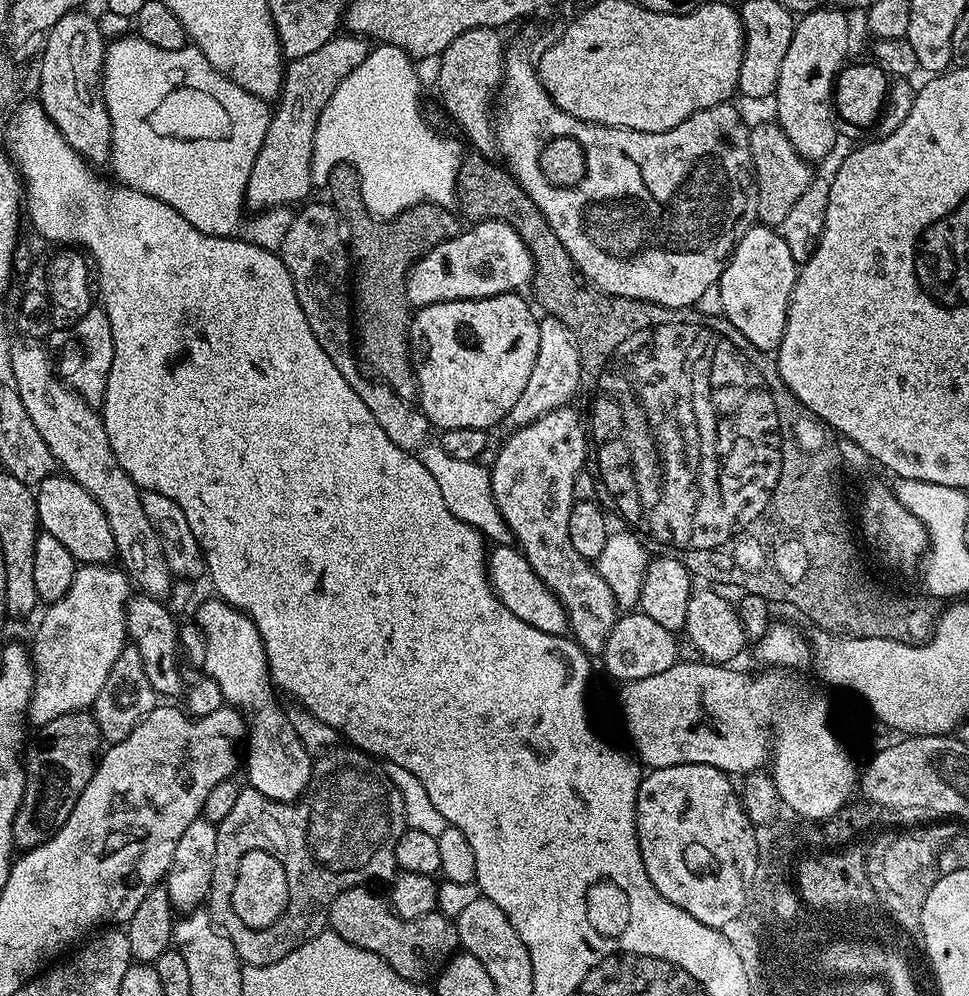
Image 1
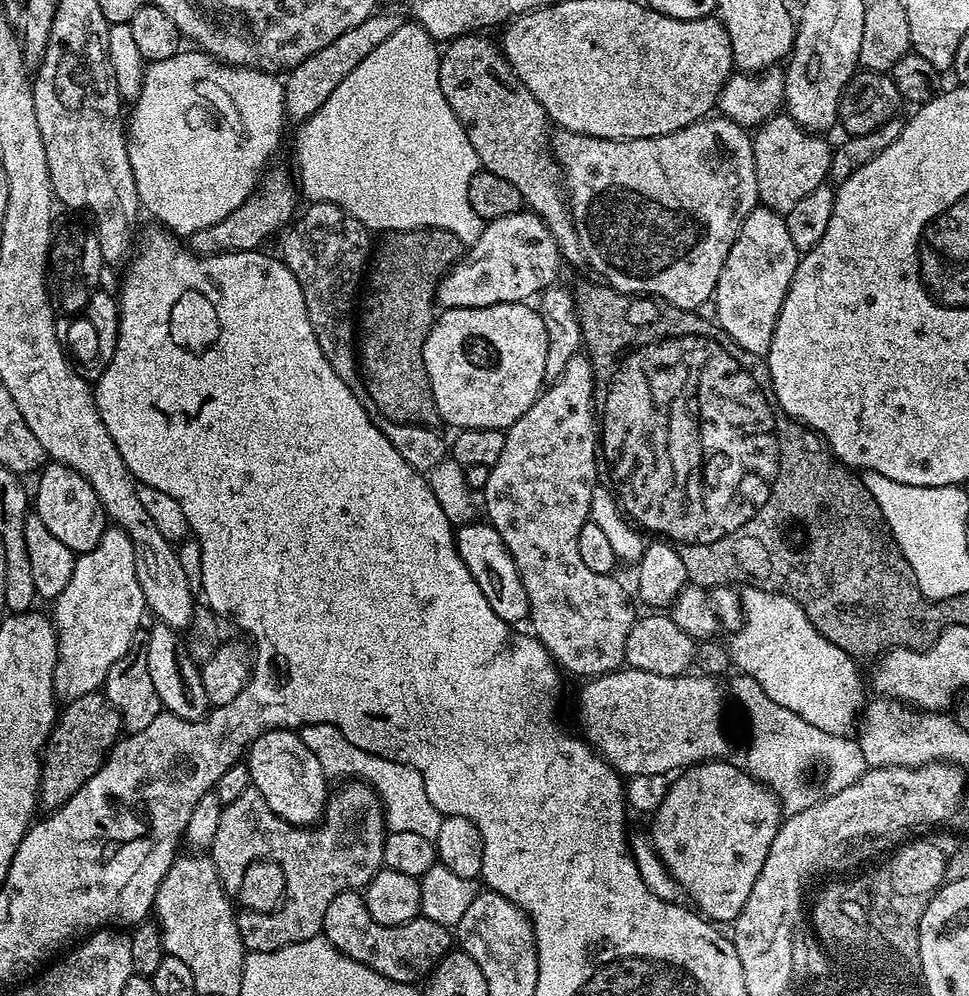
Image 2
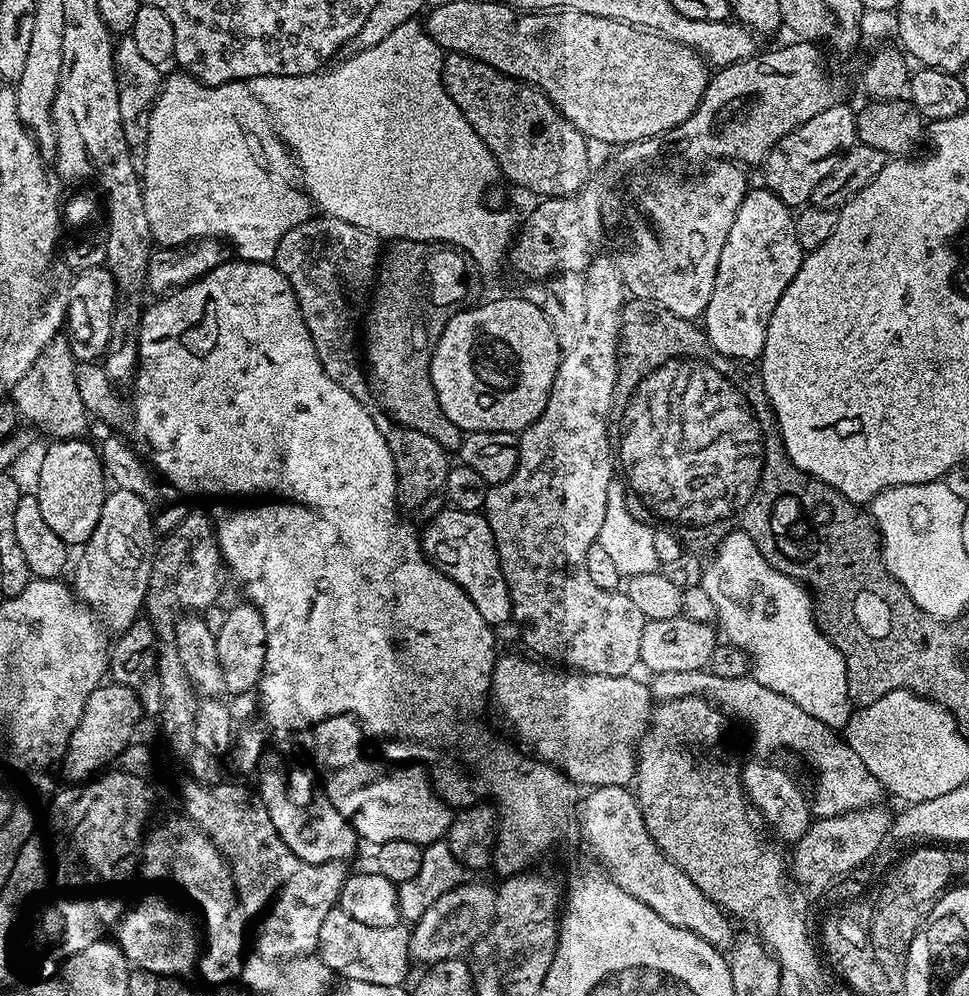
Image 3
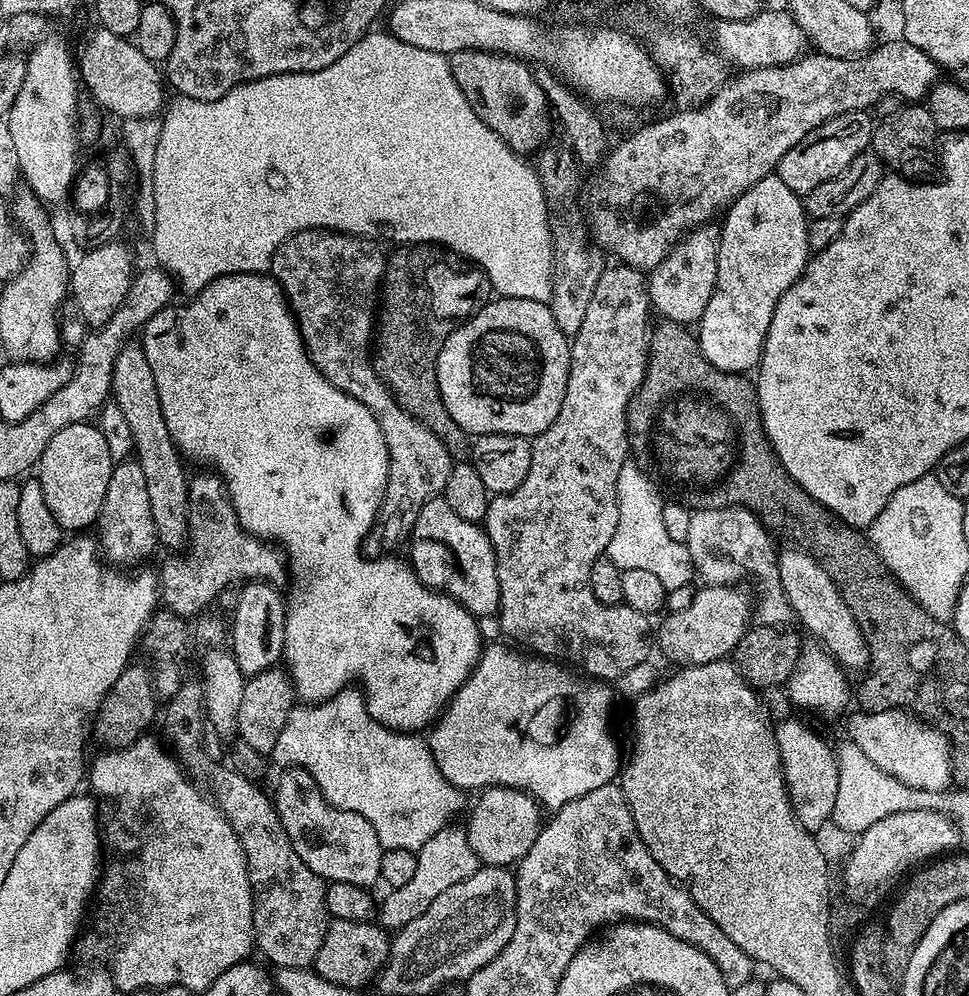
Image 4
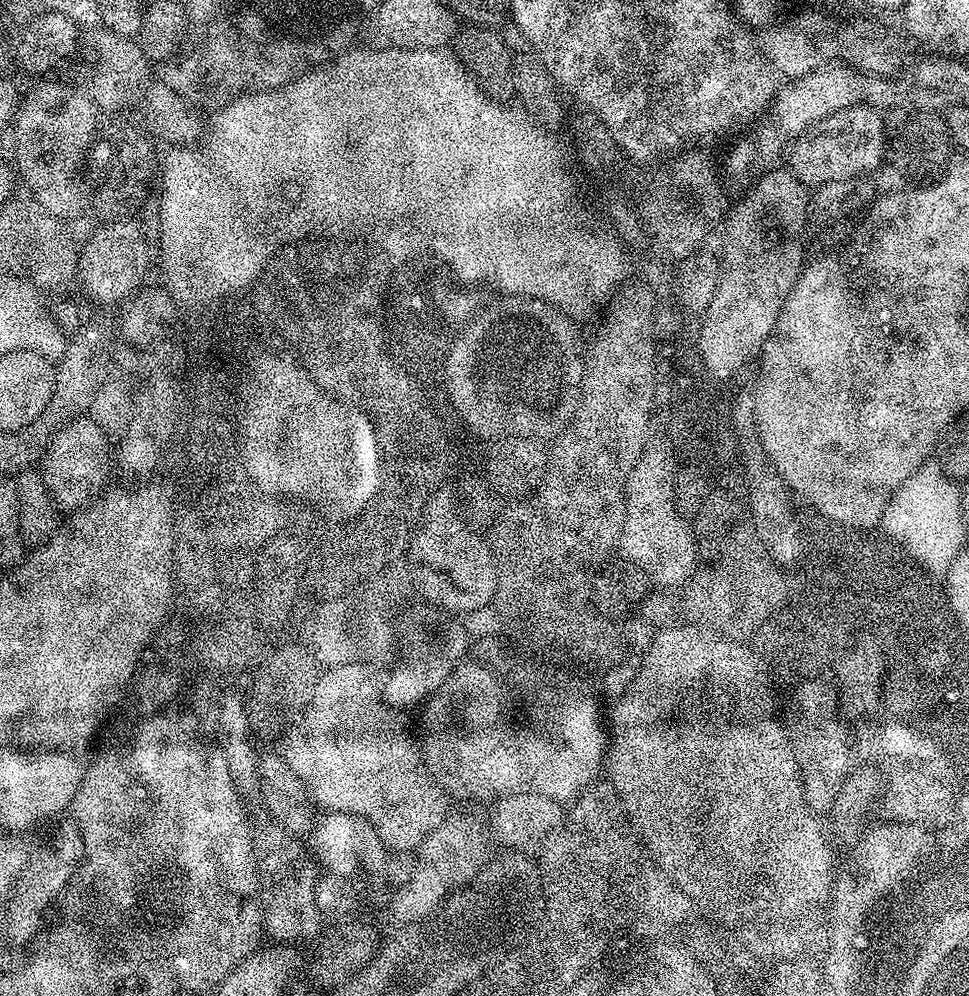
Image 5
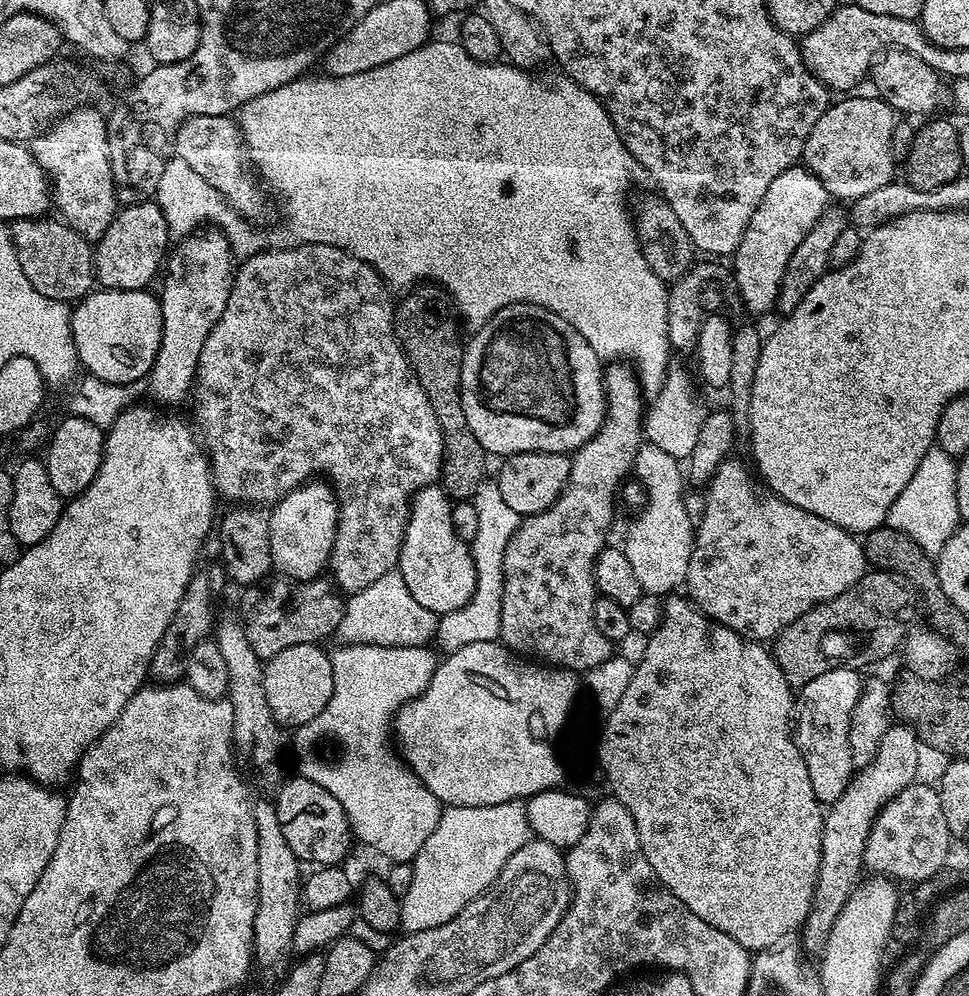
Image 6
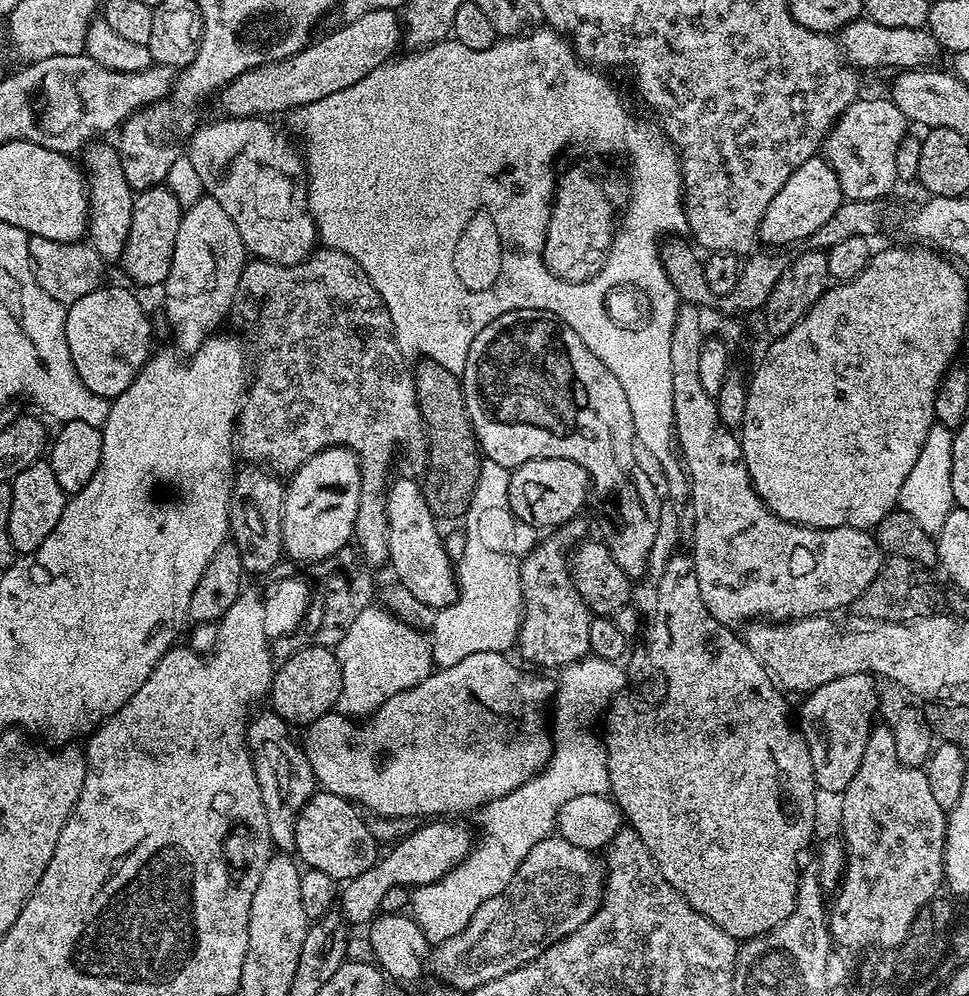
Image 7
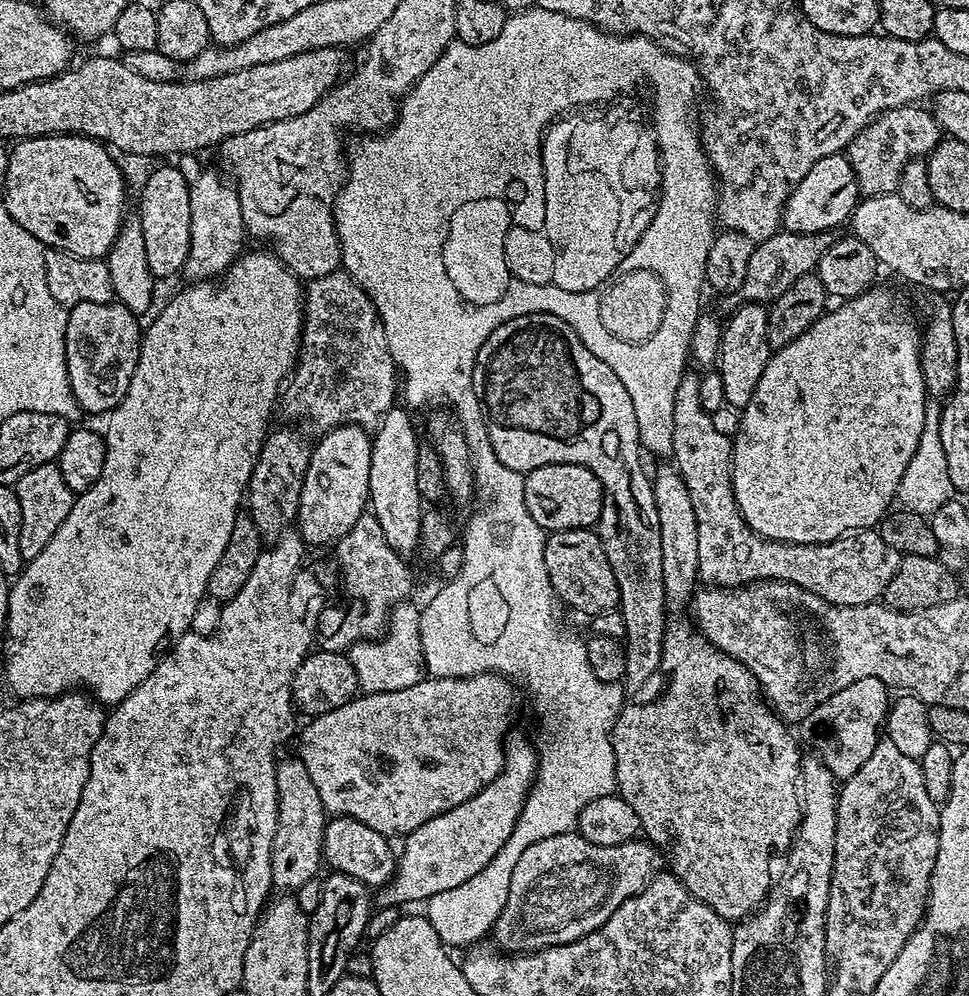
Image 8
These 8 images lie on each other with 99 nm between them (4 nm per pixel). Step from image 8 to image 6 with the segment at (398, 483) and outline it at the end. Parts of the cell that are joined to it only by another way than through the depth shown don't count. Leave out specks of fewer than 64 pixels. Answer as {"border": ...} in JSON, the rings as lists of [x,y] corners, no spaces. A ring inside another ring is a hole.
{"border":[[[439,483],[420,488],[412,495],[408,520],[404,524],[398,569],[407,589],[419,605],[437,614],[453,612],[476,593],[476,567],[471,547],[454,530],[452,505],[447,492]]]}

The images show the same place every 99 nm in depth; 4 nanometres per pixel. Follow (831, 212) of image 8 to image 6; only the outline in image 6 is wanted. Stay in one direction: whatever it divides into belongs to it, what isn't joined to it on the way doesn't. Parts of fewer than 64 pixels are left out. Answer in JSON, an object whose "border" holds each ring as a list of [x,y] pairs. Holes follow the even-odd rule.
{"border":[[[787,168],[782,170],[782,174],[778,174],[778,178],[774,178],[774,182],[770,182],[731,261],[732,268],[736,271],[736,288],[740,291],[740,300],[750,311],[771,313],[775,309],[790,254],[798,250],[802,238],[810,234],[814,222],[818,222],[829,204],[826,186],[822,186],[820,179],[809,168]]]}

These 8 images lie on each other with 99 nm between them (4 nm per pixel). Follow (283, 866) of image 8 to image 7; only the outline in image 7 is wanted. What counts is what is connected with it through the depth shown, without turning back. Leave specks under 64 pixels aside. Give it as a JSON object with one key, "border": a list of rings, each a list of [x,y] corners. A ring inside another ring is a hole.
{"border":[[[265,710],[251,717],[248,722],[246,743],[252,756],[254,774],[258,778],[258,790],[262,790],[262,806],[266,806],[266,822],[270,826],[270,838],[281,853],[288,854],[295,849],[296,819],[302,806],[317,791],[314,770],[306,758],[303,747],[292,737],[293,729],[286,721],[271,710]]]}

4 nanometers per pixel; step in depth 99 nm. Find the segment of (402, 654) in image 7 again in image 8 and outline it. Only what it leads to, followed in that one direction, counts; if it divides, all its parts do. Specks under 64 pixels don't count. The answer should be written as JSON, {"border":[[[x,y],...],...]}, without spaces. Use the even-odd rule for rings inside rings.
{"border":[[[411,599],[398,602],[388,614],[386,631],[379,638],[363,640],[348,649],[346,655],[350,666],[354,666],[354,674],[358,676],[361,693],[366,692],[397,692],[406,690],[406,686],[414,686],[425,679],[424,655],[422,654],[422,634],[420,633],[420,608],[412,605]]]}

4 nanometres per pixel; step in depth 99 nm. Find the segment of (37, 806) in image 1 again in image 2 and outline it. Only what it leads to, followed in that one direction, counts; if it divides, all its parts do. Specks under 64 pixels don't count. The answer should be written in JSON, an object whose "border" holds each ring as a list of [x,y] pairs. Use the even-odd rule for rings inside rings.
{"border":[[[103,691],[82,694],[67,701],[59,709],[56,725],[42,749],[39,807],[51,814],[70,802],[70,798],[74,798],[74,794],[78,794],[78,790],[82,790],[82,786],[86,786],[89,778],[103,766],[121,732],[120,716],[114,706],[110,706]]]}

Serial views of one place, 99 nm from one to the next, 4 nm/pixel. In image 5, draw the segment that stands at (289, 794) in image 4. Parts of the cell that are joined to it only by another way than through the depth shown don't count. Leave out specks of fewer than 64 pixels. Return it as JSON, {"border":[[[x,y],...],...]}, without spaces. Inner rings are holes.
{"border":[[[325,811],[323,815],[324,817],[321,820],[319,817],[310,828],[310,837],[312,836],[310,851],[317,865],[324,872],[333,872],[346,878],[346,882],[354,886],[354,890],[365,905],[369,904],[377,910],[383,909],[392,899],[394,886],[388,880],[390,853],[382,838],[378,838],[378,830],[374,830],[370,822],[354,814]]]}

